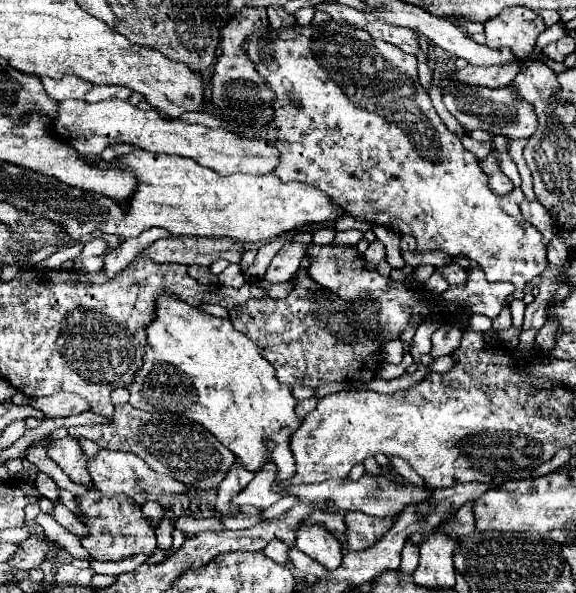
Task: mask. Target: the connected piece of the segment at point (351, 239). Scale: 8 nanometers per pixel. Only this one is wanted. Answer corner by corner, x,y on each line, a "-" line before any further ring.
350,229
346,230
346,232
338,232
336,238
334,238
334,242
332,242
332,246
338,246
342,242
344,242
344,246
356,246
363,237
364,234
360,230

